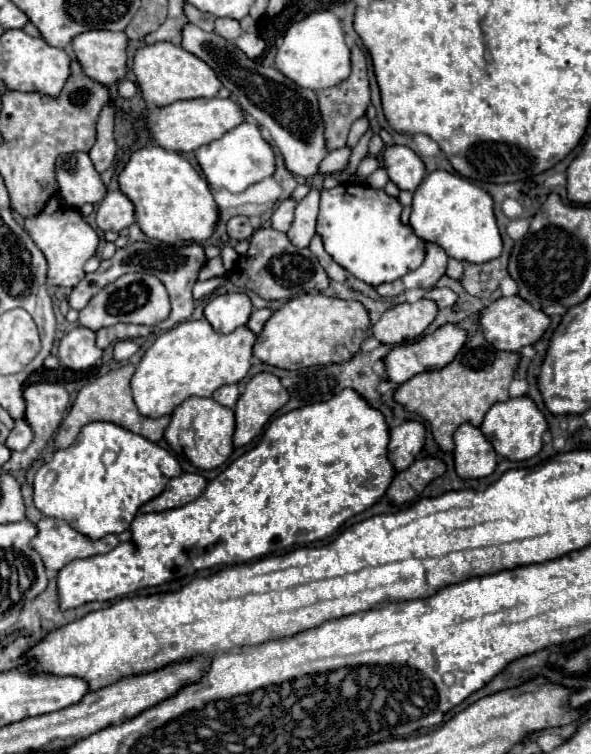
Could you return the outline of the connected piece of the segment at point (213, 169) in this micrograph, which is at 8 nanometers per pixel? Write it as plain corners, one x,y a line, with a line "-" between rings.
239,124
233,130
225,132
221,138
195,150
195,158
213,190
225,188
229,192
243,192
255,182
273,176
275,172
275,152
265,142
257,124

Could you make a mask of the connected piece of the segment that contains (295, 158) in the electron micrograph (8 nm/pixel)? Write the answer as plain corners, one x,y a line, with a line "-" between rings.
185,24
181,28
181,48
201,58
209,64
221,84
235,96
239,106
251,114
259,126
269,130
279,152
283,154
285,166
293,176
315,176
319,162
327,154
323,122
319,120
317,94
299,88
295,82
287,80
277,68
265,68
257,60
247,58
235,44
221,38
215,32
205,32
195,24

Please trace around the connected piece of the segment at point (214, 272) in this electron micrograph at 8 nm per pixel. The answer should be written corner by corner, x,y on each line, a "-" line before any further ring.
213,258
213,260
209,260
209,262
205,264
203,270
200,270
198,280
209,280
209,278
213,278
213,276
221,276
223,272
225,272
225,268
223,268
223,264
221,264
221,258

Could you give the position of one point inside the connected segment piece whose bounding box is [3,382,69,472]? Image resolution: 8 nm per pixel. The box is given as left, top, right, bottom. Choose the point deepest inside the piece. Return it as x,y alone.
46,403

